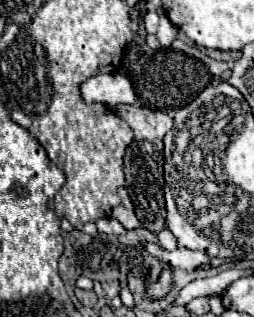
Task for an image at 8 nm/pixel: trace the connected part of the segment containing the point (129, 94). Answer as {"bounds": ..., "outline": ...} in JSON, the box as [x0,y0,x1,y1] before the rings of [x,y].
{"bounds":[81,74,137,108],"outline":[[[99,74],[89,78],[81,86],[81,94],[85,102],[101,102],[107,108],[115,108],[117,104],[133,104],[137,100],[133,82],[125,74]]]}

